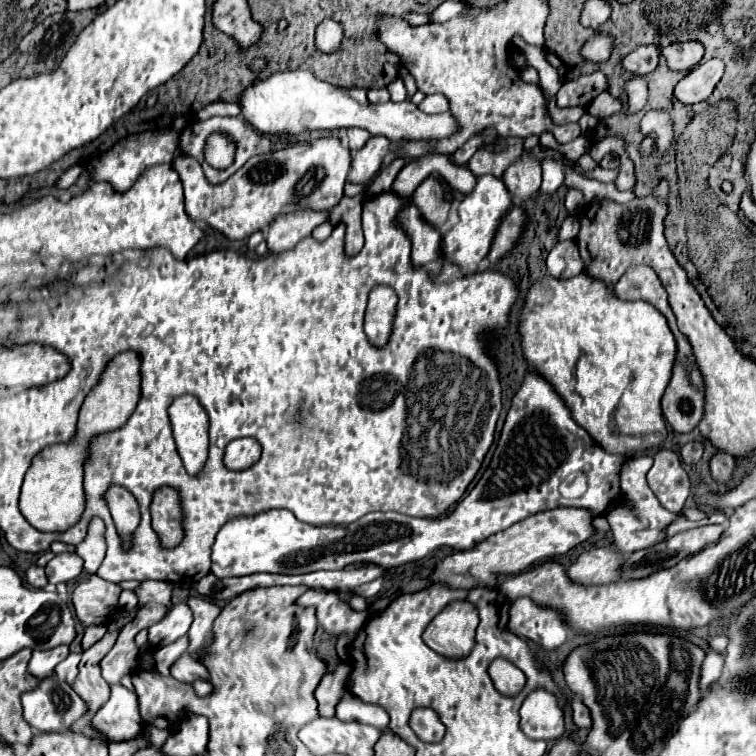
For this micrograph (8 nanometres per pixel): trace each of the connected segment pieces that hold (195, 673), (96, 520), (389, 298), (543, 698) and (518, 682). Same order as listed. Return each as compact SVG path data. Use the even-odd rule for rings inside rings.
M182 655L170 669L172 677L182 683L194 683L196 679L208 679L206 667L190 655Z
M92 517L88 525L88 535L82 543L76 545L76 555L84 559L84 569L88 573L96 573L104 555L106 555L106 541L104 541L104 521L100 517Z
M378 285L369 293L364 316L364 333L374 347L386 347L392 325L398 297L388 286Z
M544 689L530 693L522 707L522 731L528 737L544 739L544 741L558 741L564 735L564 715L558 703L554 703L554 695L546 693Z
M498 657L490 663L488 675L490 675L496 691L500 691L502 695L508 695L508 697L518 695L522 691L524 683L526 683L524 673L518 667L514 667L510 661L502 659L502 657Z

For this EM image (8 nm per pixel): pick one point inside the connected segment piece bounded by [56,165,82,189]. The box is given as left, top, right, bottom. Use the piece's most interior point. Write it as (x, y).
(71, 175)

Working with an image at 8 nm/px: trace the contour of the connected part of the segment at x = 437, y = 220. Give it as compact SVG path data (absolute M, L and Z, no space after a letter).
M428 177L418 185L418 189L412 195L412 201L420 207L422 215L436 227L442 227L448 219L448 201L444 199L444 191L438 179Z

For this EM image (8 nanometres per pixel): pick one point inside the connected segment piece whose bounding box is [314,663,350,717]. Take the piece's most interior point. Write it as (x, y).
(332, 687)

